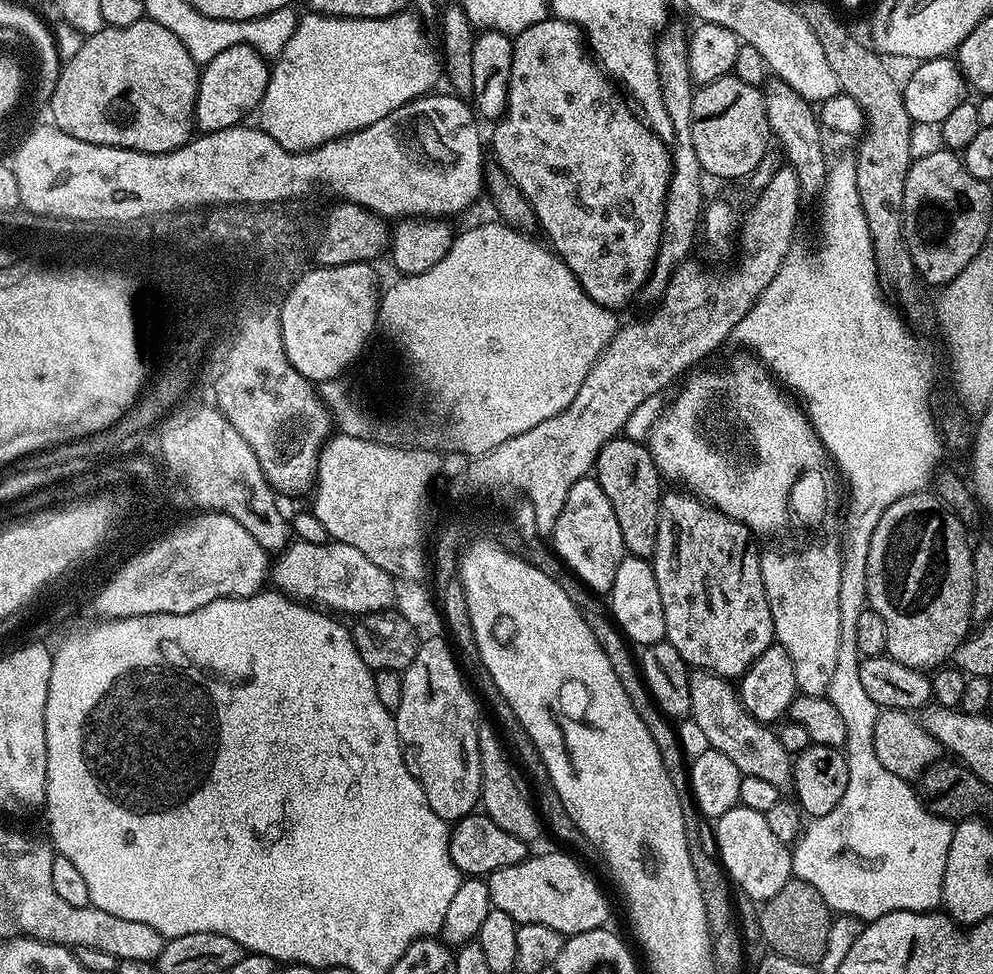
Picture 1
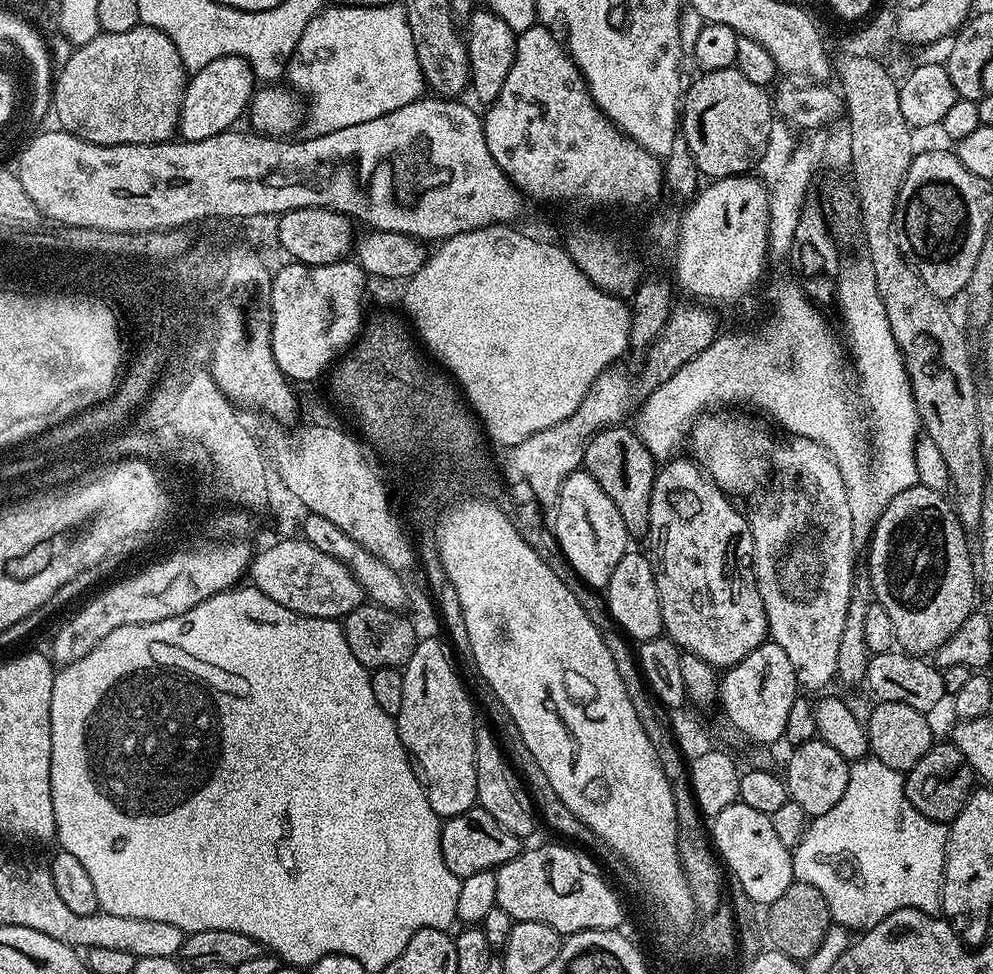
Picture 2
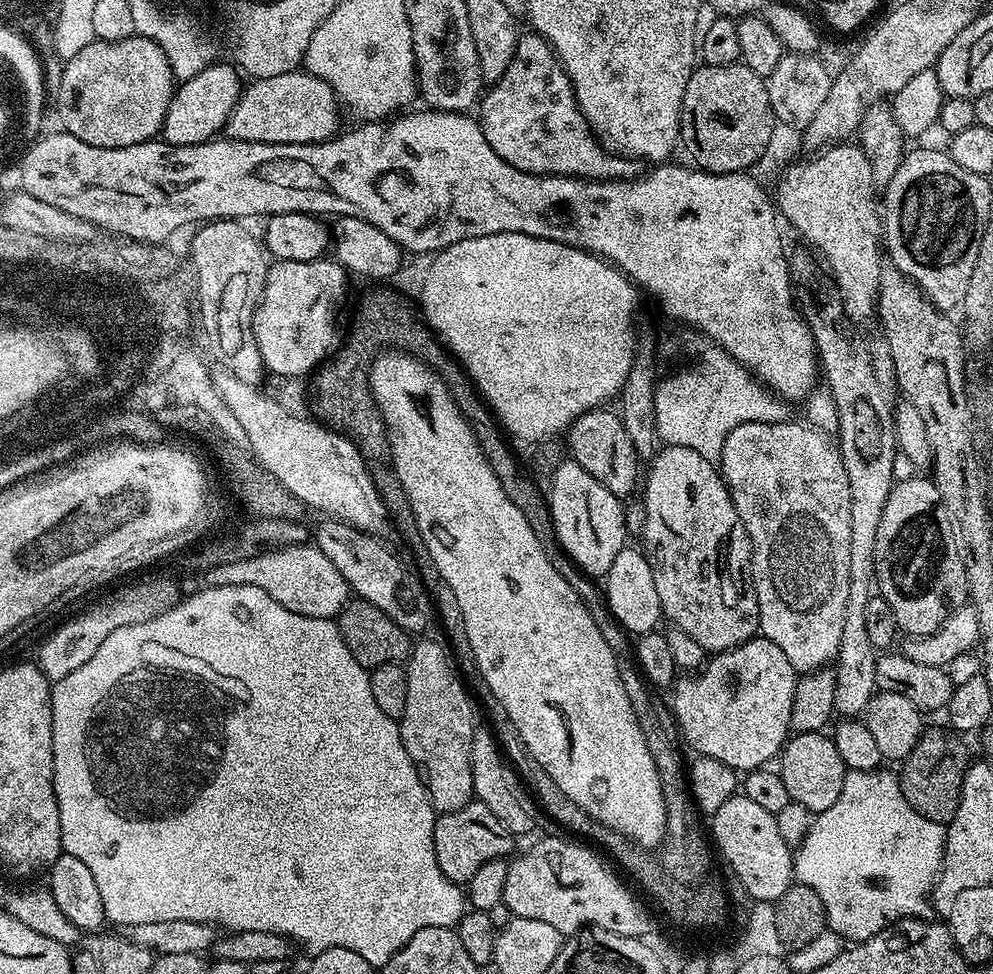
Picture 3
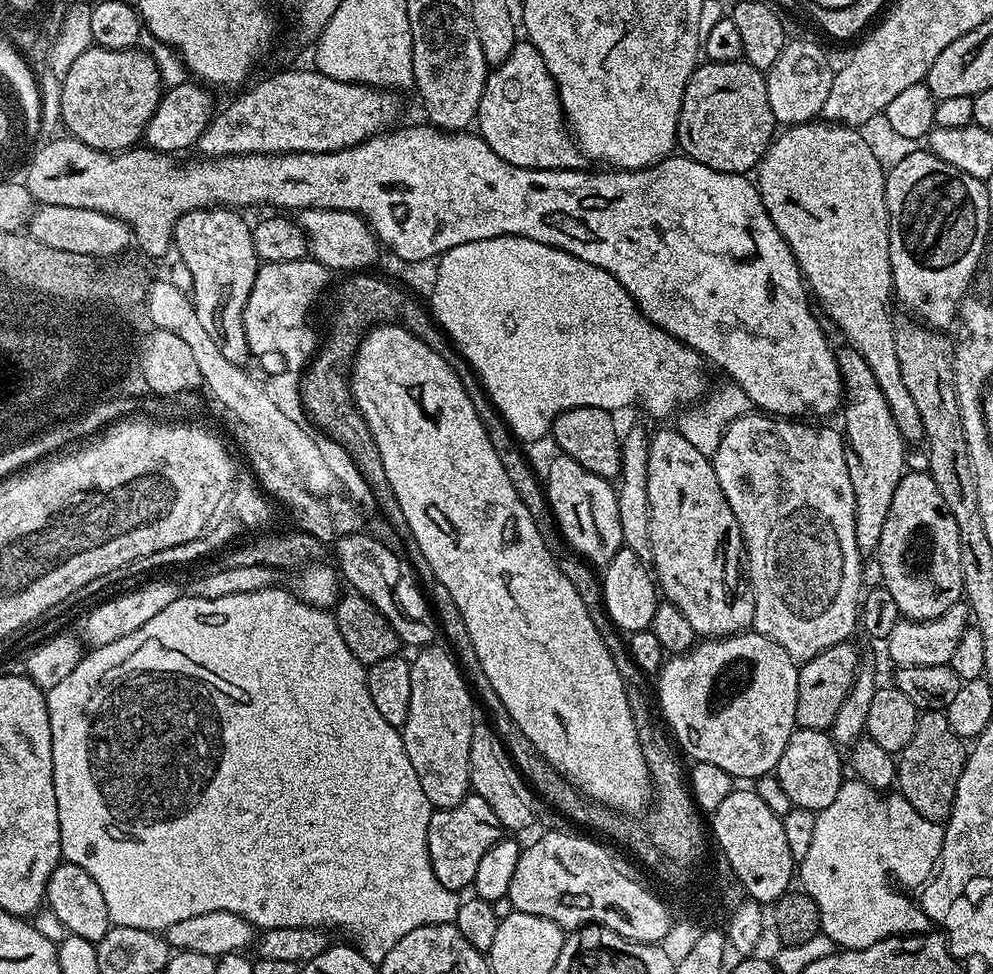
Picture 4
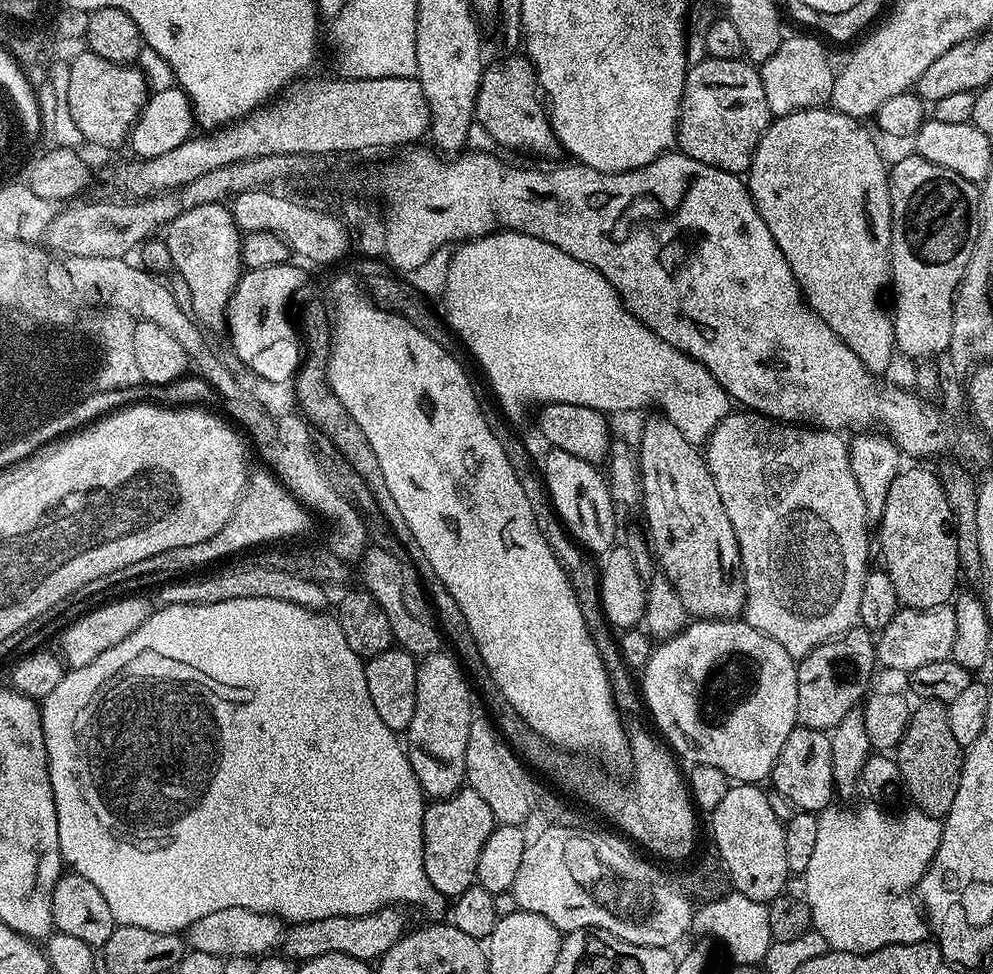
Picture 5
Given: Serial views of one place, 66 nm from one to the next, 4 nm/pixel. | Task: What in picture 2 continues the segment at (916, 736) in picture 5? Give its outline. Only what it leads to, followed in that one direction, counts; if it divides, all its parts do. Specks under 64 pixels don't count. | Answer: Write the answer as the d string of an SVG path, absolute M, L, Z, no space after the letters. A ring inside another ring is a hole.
M951 742L933 743L932 749L904 776L906 798L927 820L937 820L945 826L951 825L961 810L966 806L968 797L974 791L974 773L970 762L962 754L962 750Z

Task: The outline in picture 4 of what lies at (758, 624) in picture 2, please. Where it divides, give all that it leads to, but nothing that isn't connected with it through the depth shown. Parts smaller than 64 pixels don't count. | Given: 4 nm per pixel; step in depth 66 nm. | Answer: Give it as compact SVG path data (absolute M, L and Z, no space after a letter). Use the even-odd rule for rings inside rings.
M675 427L653 431L649 442L647 493L649 540L653 548L650 568L663 599L682 610L697 637L719 638L749 631L754 618L754 594L746 571L744 539L738 518L734 518L734 510L730 510L730 502L726 502L726 494L722 494L722 486L718 486L718 474L714 474L709 456L690 446Z

